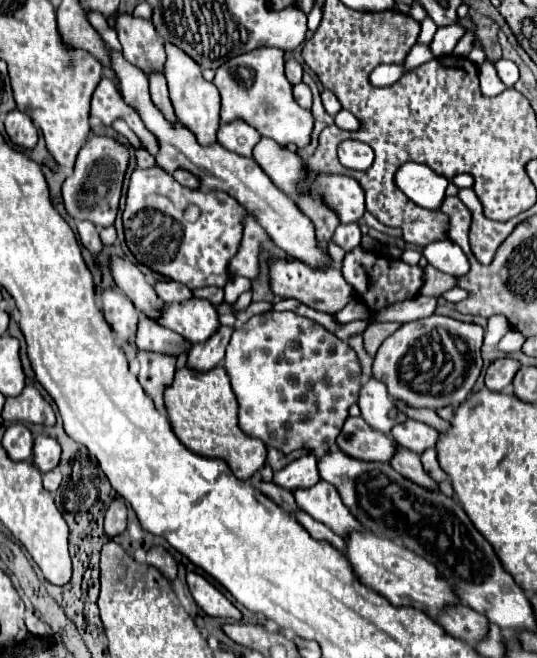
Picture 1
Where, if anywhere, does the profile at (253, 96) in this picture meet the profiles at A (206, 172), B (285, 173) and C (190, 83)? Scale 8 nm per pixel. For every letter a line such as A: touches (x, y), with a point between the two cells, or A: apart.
A: apart
B: touches (274, 140)
C: touches (220, 100)

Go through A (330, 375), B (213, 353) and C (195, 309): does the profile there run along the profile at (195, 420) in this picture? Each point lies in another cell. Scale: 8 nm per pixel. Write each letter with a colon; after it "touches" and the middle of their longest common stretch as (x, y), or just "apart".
A: touches (237, 409)
B: touches (204, 371)
C: apart

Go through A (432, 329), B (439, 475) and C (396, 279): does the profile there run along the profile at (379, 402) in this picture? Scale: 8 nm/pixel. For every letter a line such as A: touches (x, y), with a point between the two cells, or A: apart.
A: touches (385, 387)
B: apart
C: apart

